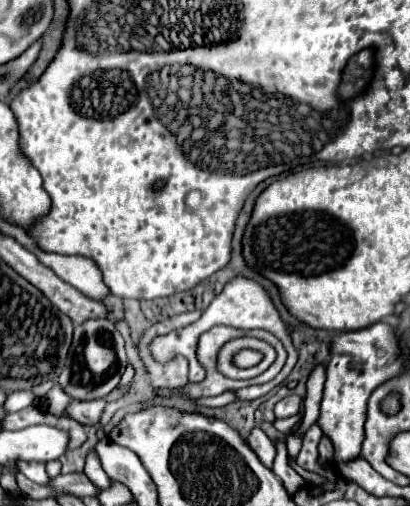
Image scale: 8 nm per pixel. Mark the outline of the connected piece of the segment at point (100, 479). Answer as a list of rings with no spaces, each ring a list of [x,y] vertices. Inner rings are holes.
[[[89,449],[87,457],[85,457],[85,473],[87,473],[87,477],[89,477],[100,490],[109,487],[109,481],[111,481],[111,479],[105,475],[105,471],[103,471],[103,467],[101,467],[101,461],[99,461],[99,457],[97,457],[97,453],[95,453],[95,449]]]

